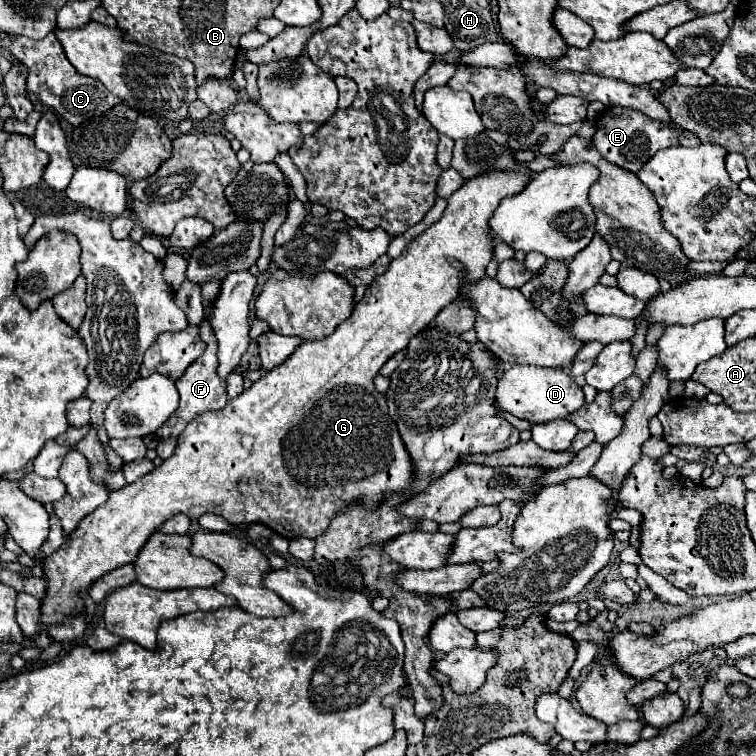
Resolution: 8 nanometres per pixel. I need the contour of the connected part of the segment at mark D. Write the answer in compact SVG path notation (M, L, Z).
M512 364L498 378L496 388L496 406L504 412L510 412L518 418L524 418L532 424L542 424L558 418L568 418L574 410L584 404L584 392L576 380L560 368L538 368L538 366L518 366Z

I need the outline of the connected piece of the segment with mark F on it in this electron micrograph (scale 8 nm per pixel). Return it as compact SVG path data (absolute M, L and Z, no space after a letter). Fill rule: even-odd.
M202 320L198 324L198 334L200 338L206 342L206 350L204 354L194 360L184 376L180 380L176 380L176 388L180 392L180 406L178 410L170 416L170 420L166 422L166 426L162 426L162 430L158 430L158 438L168 438L168 436L178 436L188 422L192 422L198 414L202 412L208 412L208 410L222 410L228 402L228 394L226 394L226 382L218 376L218 358L216 358L216 352L218 352L218 342L216 342L216 336L214 336L214 330L210 330L210 324L206 320Z

